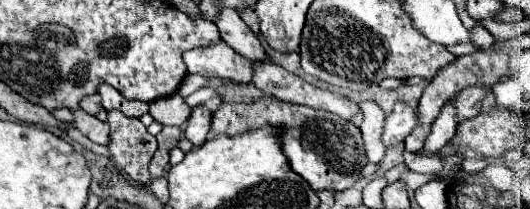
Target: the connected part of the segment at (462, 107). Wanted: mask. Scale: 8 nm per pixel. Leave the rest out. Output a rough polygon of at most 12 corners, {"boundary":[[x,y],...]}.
{"boundary":[[473,85],[457,95],[459,119],[481,111],[485,85]]}

